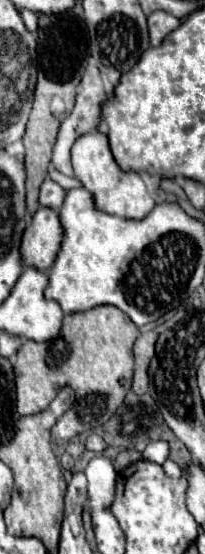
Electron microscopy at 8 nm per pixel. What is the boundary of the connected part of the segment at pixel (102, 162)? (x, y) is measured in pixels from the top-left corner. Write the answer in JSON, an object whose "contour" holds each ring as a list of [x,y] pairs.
{"contour":[[[101,130],[81,136],[71,150],[71,160],[73,160],[75,178],[83,184],[85,190],[91,192],[95,208],[99,212],[115,214],[125,220],[143,220],[155,208],[155,200],[149,196],[149,192],[141,180],[141,174],[119,170],[119,166],[115,164],[113,156],[111,156],[107,136]]]}

